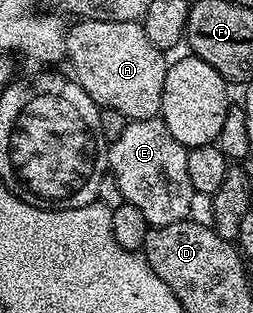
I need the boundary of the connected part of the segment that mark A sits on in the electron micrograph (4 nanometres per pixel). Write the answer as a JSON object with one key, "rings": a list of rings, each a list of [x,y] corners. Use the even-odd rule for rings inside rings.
{"rings":[[[83,18],[72,23],[67,29],[66,63],[71,63],[73,78],[93,98],[100,108],[121,110],[128,121],[153,120],[160,115],[165,90],[165,74],[169,67],[164,49],[153,46],[149,42],[149,34],[145,34],[142,23],[133,20],[96,20]]]}

